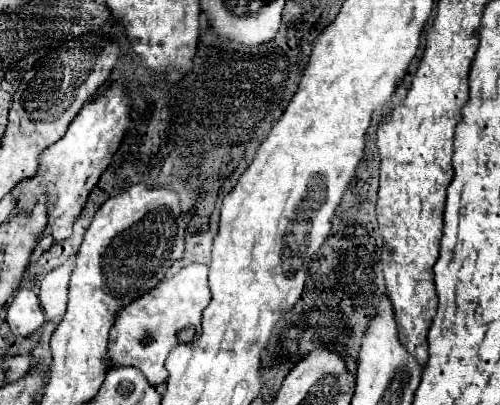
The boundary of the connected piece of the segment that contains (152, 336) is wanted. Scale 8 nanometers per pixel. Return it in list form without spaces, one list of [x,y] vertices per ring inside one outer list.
[[[189,264],[175,272],[173,276],[161,280],[147,296],[133,300],[127,308],[119,310],[119,316],[111,328],[107,358],[113,366],[135,366],[139,368],[149,384],[159,386],[167,380],[165,358],[173,346],[179,344],[177,334],[185,328],[201,328],[201,312],[211,300],[211,292],[207,286],[209,266],[205,264]]]

